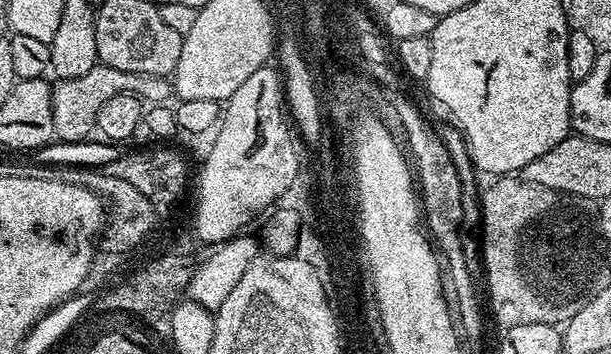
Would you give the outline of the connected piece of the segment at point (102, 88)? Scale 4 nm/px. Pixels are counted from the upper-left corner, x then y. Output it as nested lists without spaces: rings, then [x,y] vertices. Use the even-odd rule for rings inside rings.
[[[98,64],[91,72],[83,72],[83,76],[63,78],[52,83],[51,116],[53,132],[58,139],[65,142],[81,142],[97,129],[99,108],[107,104],[114,96],[136,94],[138,98],[149,104],[165,104],[171,98],[171,82],[169,78],[159,76],[143,76],[135,72],[119,72],[119,68]]]

